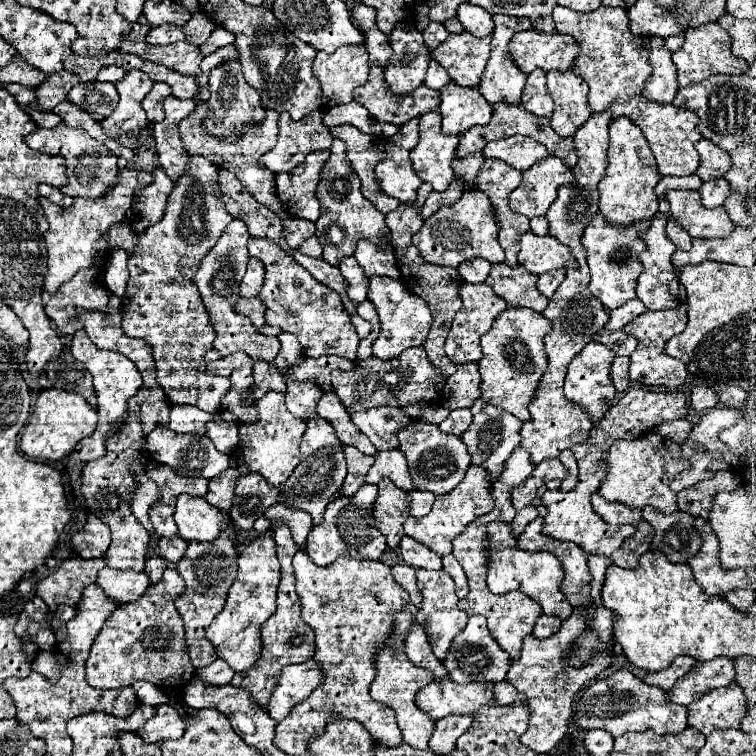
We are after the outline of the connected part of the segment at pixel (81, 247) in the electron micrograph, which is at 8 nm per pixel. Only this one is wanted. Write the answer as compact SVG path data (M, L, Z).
M123 168L123 170L119 170L119 184L113 186L99 200L75 198L71 208L61 208L57 204L51 204L45 198L39 198L39 204L43 206L45 218L49 222L49 230L45 232L45 246L49 252L49 270L45 276L45 292L49 292L49 294L57 292L57 288L61 288L61 284L71 280L79 270L93 266L95 258L105 254L103 234L109 230L111 224L125 220L125 216L131 210L135 192L149 186L151 180L153 180L153 176L149 172Z

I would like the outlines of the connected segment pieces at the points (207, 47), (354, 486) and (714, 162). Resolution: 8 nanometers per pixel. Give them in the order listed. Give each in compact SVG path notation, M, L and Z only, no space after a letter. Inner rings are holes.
M217 26L215 32L209 36L209 40L201 46L201 54L203 54L203 56L209 56L209 54L215 52L217 48L227 46L227 44L233 44L233 42L235 42L235 36L221 26Z
M345 446L345 460L347 460L347 476L341 486L343 496L353 496L363 484L365 484L365 474L373 466L375 458L361 454L353 446Z
M701 138L697 144L695 144L699 156L701 156L701 162L699 162L699 168L697 168L697 176L705 182L705 180L715 180L715 178L721 178L729 168L731 168L731 158L729 158L729 152L725 152L723 148L715 146L713 142Z

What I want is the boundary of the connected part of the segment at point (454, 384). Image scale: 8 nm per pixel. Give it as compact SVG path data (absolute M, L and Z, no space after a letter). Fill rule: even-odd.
M475 362L457 364L457 372L447 378L447 384L443 388L441 406L449 410L471 408L471 404L481 396L479 382L481 382L481 376Z

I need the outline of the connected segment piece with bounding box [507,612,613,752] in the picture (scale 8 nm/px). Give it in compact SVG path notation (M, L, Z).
M573 612L563 622L563 626L559 628L557 634L553 634L545 640L537 640L535 636L525 636L521 656L519 656L519 660L513 660L511 670L507 674L507 682L513 684L519 692L525 692L529 696L527 706L531 710L531 720L529 720L529 728L521 736L521 742L535 752L549 752L551 748L555 748L555 744L567 732L569 718L571 718L571 704L573 704L575 694L581 688L585 688L585 682L589 682L591 678L601 674L611 664L613 652L597 652L591 658L591 662L579 670L571 668L567 664L567 656L571 652L573 640L587 630L583 620L585 620L585 612L583 614Z

